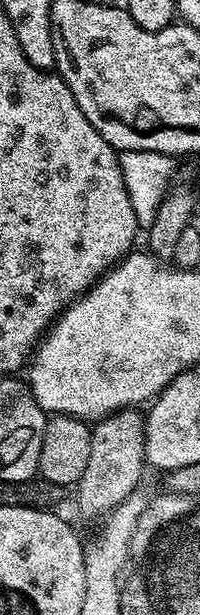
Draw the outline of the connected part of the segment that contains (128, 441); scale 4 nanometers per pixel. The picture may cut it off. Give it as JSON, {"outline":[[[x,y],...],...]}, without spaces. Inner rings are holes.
{"outline":[[[137,410],[113,412],[110,416],[96,421],[91,428],[91,454],[87,458],[87,470],[83,470],[83,478],[77,481],[77,504],[85,516],[104,517],[118,508],[129,495],[138,491],[141,475],[147,472],[145,463],[145,416]]]}

